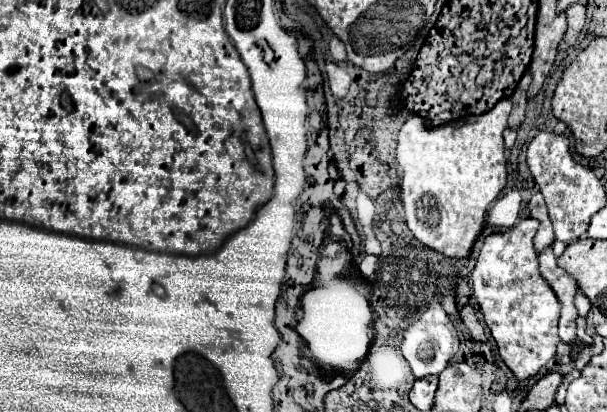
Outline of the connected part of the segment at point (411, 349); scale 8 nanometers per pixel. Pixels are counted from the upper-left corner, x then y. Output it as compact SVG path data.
M443 295L433 297L429 301L429 309L419 317L419 321L415 321L403 333L401 353L407 359L407 363L411 365L411 371L413 371L415 377L421 377L421 375L439 375L449 365L449 361L455 357L455 353L459 351L457 329L451 323L451 319L447 317L447 313L443 311L441 301L443 301Z

